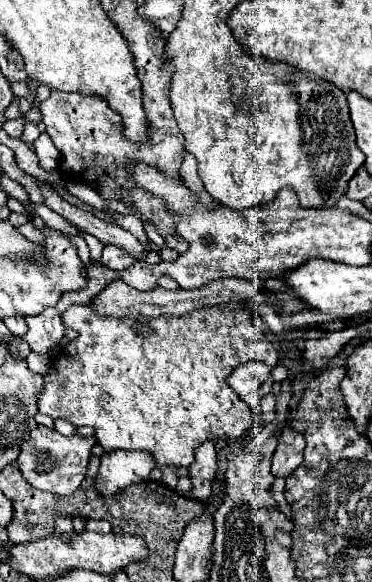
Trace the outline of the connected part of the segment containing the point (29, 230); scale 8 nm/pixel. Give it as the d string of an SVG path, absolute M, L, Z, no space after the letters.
M26 222L24 226L18 226L16 230L18 230L26 240L30 240L30 242L34 242L34 244L36 244L36 240L42 238L42 234L38 232L38 228L36 228L32 222Z

